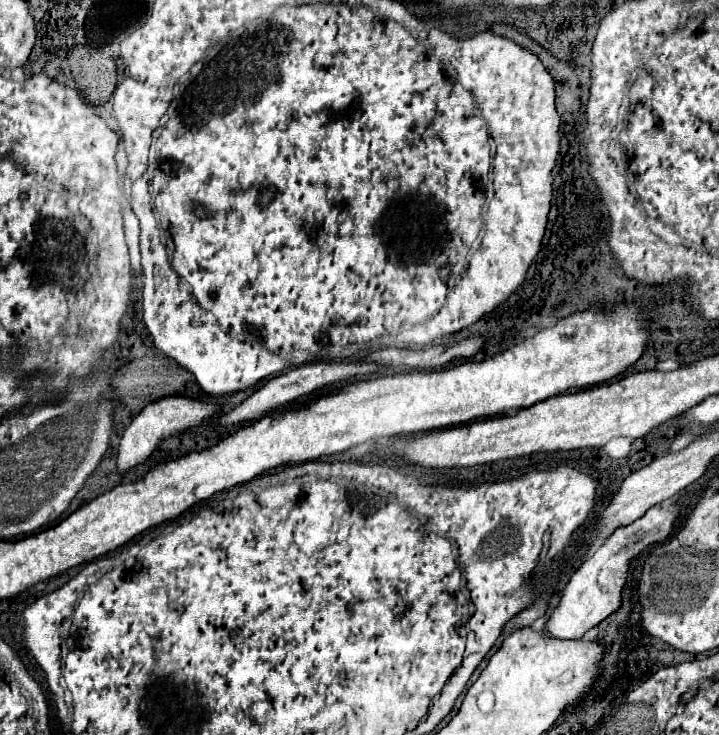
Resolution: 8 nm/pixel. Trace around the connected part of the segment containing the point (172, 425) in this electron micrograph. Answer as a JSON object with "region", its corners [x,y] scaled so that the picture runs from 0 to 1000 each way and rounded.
{"region":[[[232,539],[224,541],[218,547],[210,547],[199,555],[196,563],[191,563],[182,574],[182,580],[171,588],[168,604],[166,604],[166,620],[163,620],[163,637],[166,639],[179,639],[196,629],[202,629],[210,615],[216,612],[216,607],[246,588],[257,588],[266,580],[277,580],[282,577],[305,552],[302,550],[288,550],[288,547],[274,547],[266,541],[255,541],[255,539]]]}

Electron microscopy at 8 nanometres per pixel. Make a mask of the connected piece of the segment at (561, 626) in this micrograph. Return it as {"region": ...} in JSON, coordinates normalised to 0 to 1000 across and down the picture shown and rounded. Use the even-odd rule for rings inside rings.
{"region":[[[939,680],[936,686],[922,683],[922,686],[914,686],[914,688],[903,691],[900,699],[892,702],[889,707],[858,718],[828,748],[828,754],[819,756],[805,770],[805,776],[794,784],[791,795],[783,803],[783,811],[780,811],[780,819],[777,819],[775,830],[761,844],[758,857],[772,868],[800,871],[800,868],[808,868],[816,857],[822,857],[833,846],[839,846],[855,830],[861,830],[864,827],[864,808],[866,808],[866,800],[872,795],[878,762],[883,762],[883,756],[892,754],[903,740],[925,735],[936,724],[939,710],[944,707],[947,697],[950,697],[947,680]]]}

